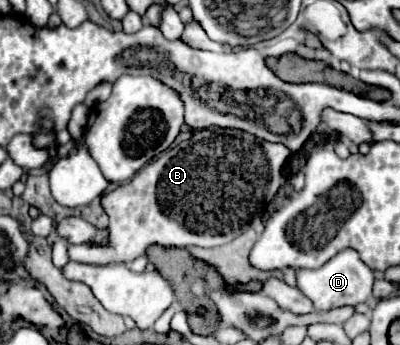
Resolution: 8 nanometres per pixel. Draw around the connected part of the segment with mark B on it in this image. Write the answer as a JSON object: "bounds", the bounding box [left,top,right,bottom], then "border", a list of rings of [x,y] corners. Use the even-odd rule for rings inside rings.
{"bounds":[70,129,291,265],"border":[[[203,129],[183,145],[171,147],[137,175],[103,197],[109,215],[107,245],[70,244],[71,261],[89,265],[131,263],[151,245],[215,247],[239,237],[285,183],[283,165],[291,151],[235,129]]]}

